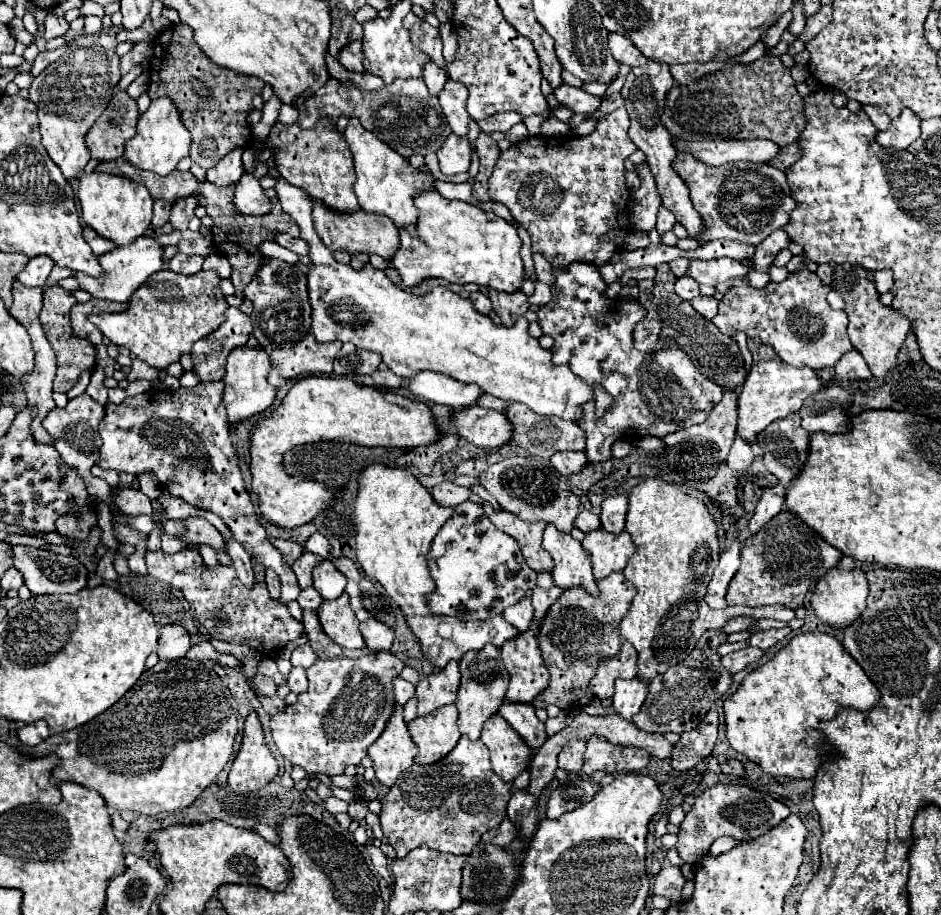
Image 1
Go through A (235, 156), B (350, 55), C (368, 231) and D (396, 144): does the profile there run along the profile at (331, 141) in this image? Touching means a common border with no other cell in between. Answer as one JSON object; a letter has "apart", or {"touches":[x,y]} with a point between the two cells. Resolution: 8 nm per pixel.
{"A":"apart","B":"apart","C":{"touches":[333,210]},"D":{"touches":[315,124]}}

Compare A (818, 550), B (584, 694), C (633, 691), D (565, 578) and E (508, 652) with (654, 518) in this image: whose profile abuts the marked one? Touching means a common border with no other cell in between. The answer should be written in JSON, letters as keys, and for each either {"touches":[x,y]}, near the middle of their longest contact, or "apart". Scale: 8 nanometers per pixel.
{"A":{"touches":[763,605]},"B":{"touches":[630,605]},"C":{"touches":[642,679]},"D":"apart","E":"apart"}

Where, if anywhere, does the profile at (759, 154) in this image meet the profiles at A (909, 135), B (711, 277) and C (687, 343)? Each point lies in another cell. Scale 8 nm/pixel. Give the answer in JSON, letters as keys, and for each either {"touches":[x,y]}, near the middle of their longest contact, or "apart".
{"A":"apart","B":"apart","C":"apart"}

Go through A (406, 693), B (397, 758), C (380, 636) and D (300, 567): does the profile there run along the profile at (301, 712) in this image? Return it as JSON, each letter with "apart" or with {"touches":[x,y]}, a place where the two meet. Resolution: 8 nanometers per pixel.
{"A":{"touches":[393,690]},"B":{"touches":[383,730]},"C":{"touches":[379,650]},"D":"apart"}

